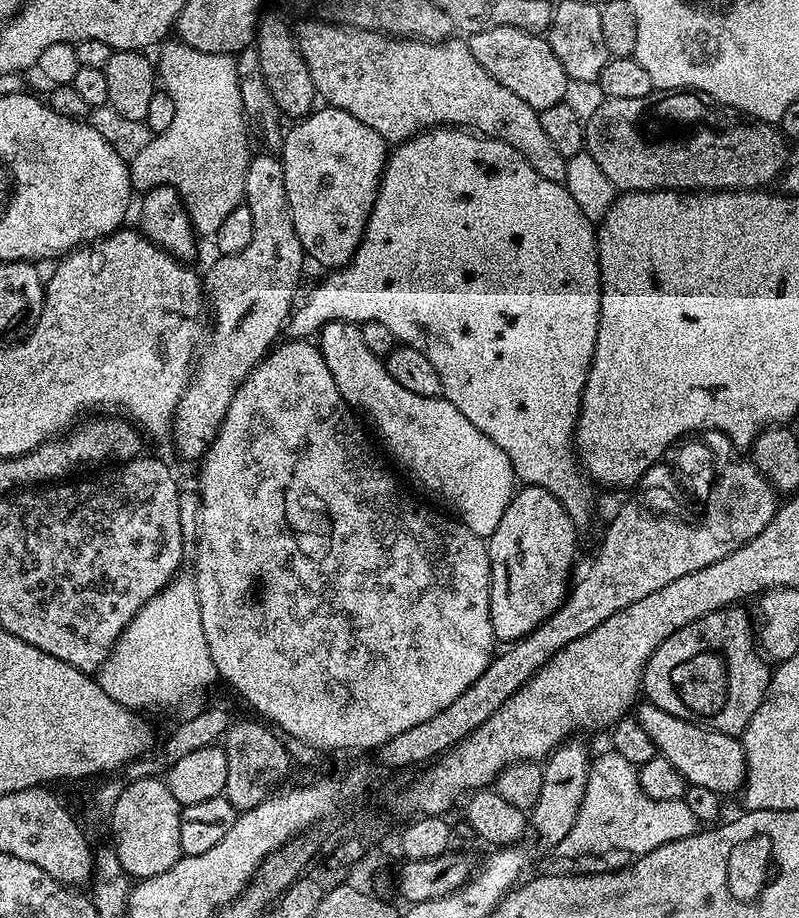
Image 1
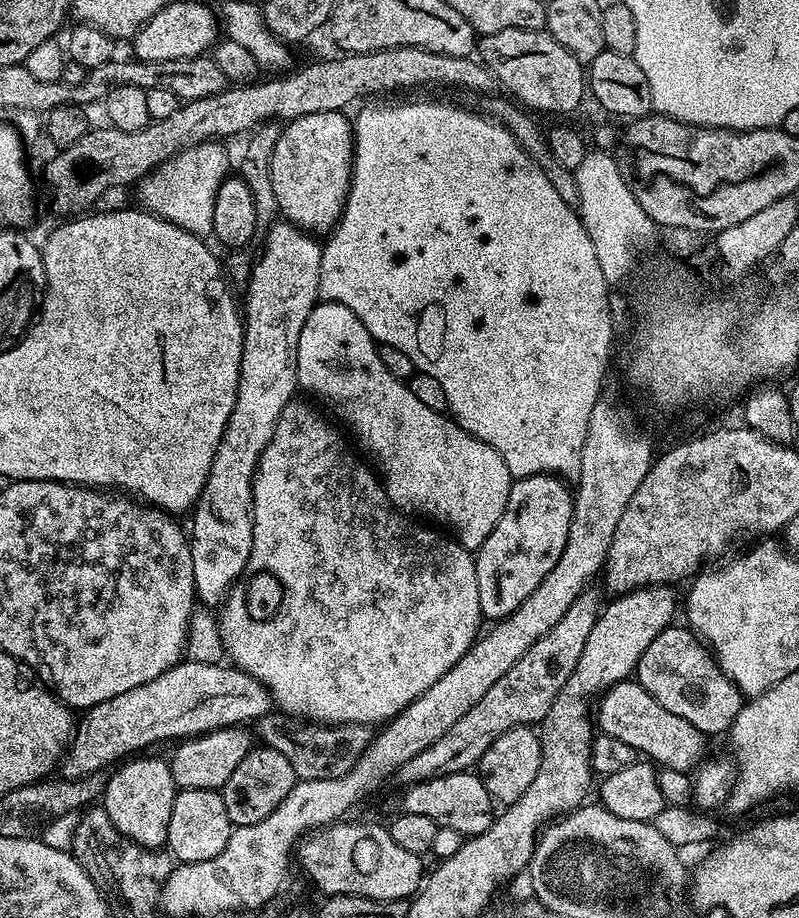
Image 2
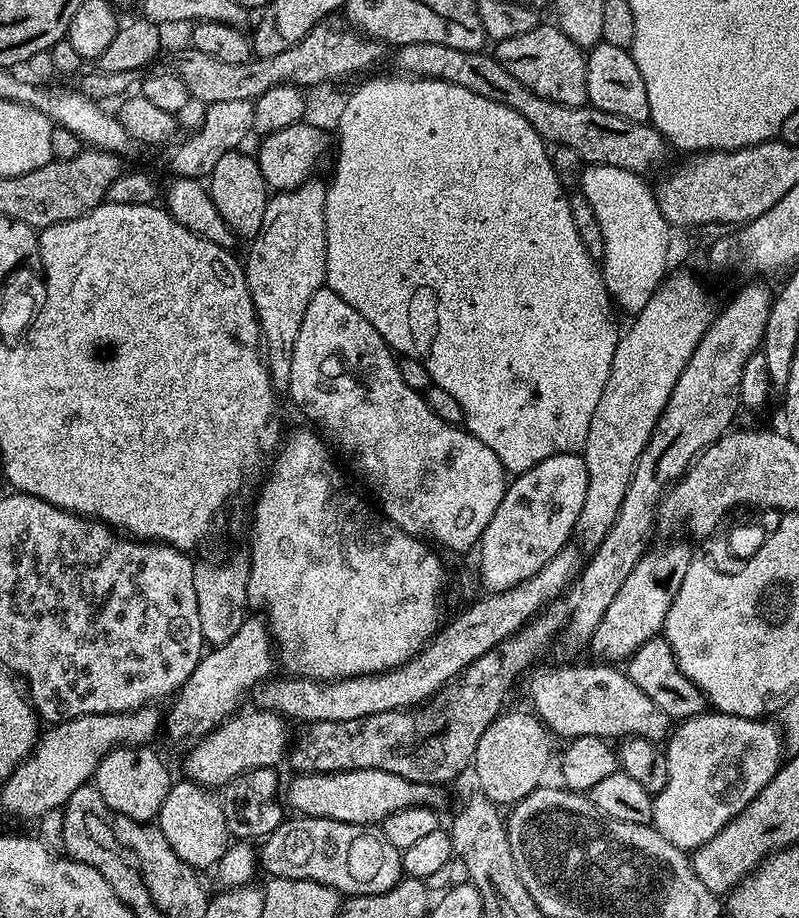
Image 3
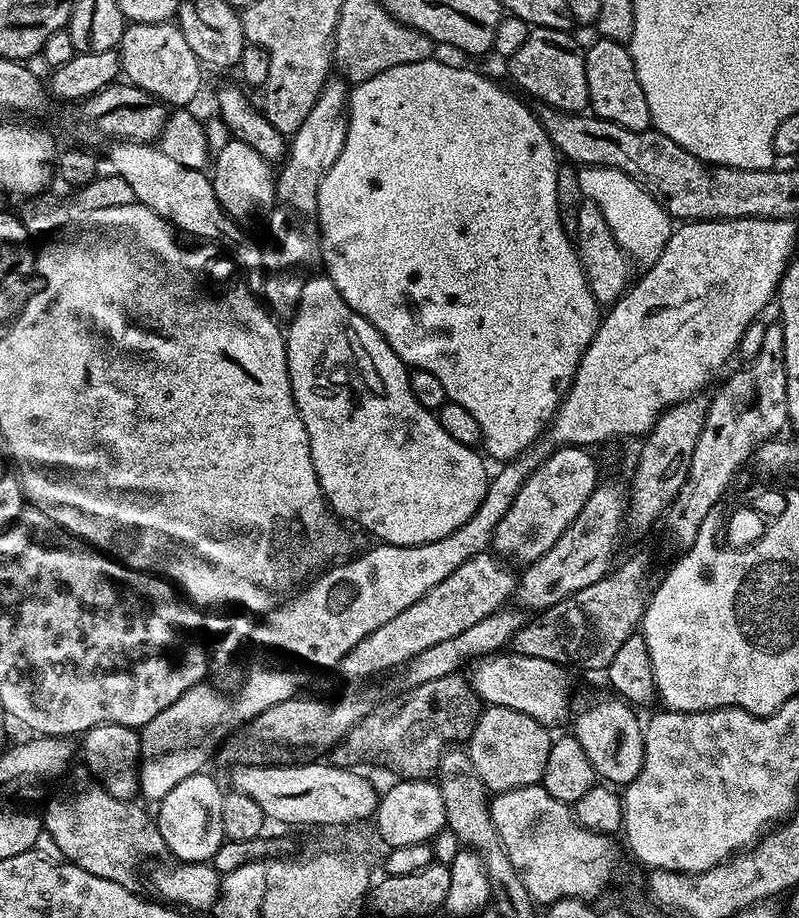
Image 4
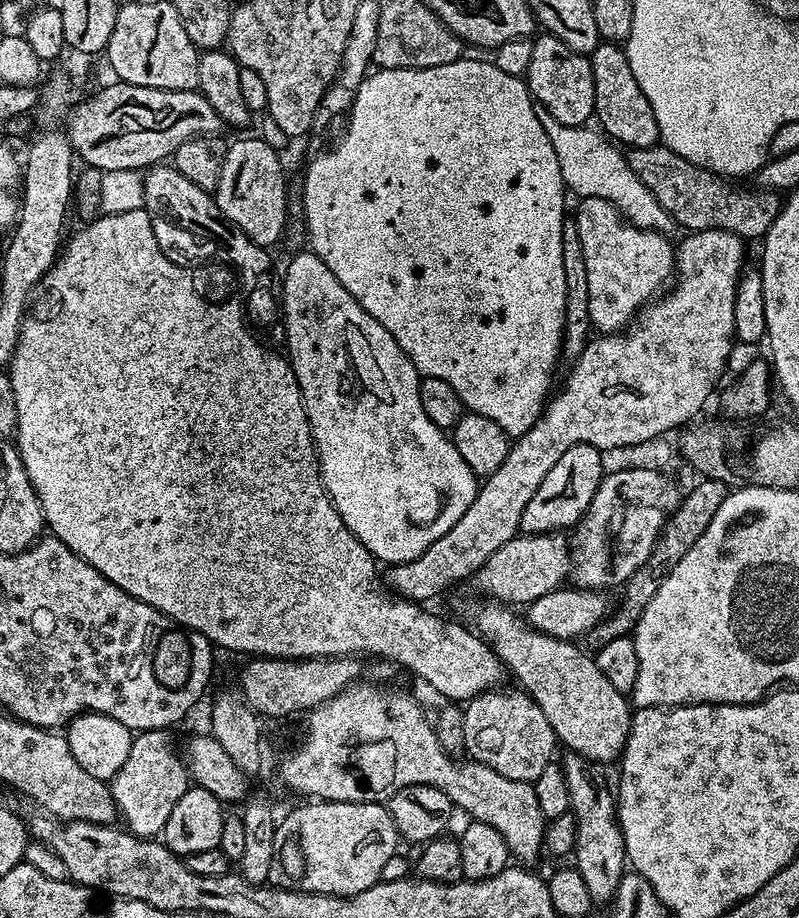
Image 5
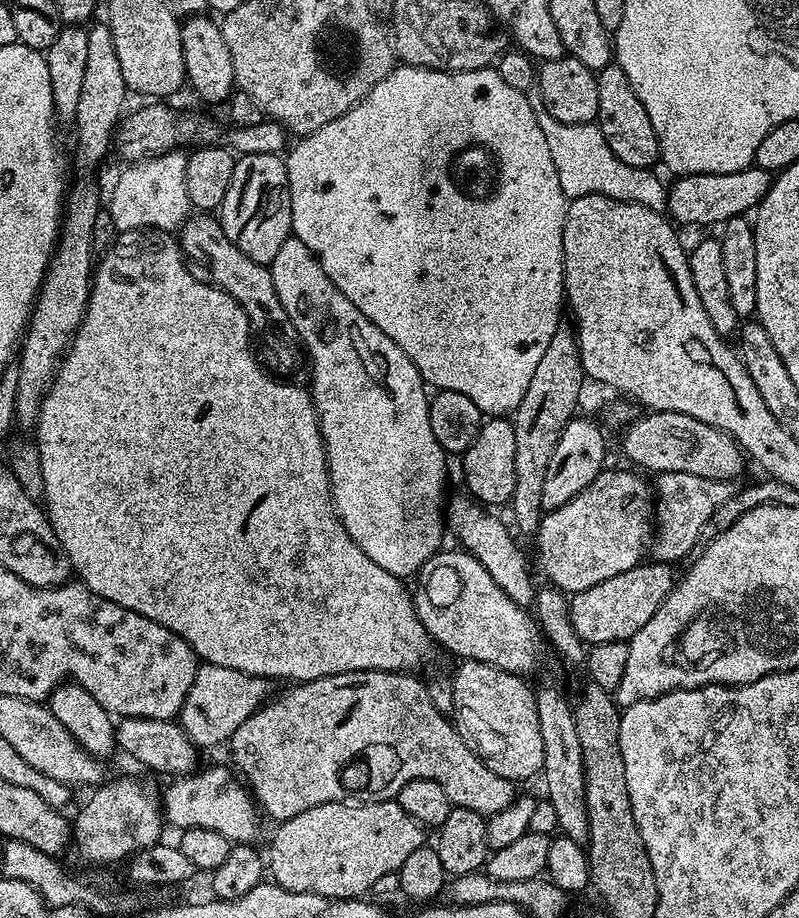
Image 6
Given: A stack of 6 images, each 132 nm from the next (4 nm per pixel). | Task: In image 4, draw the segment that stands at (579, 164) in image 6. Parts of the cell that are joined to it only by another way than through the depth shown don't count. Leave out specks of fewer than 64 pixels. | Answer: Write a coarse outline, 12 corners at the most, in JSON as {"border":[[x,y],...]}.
{"border":[[584,166],[584,200],[616,245],[651,266],[673,217],[622,170]]}

